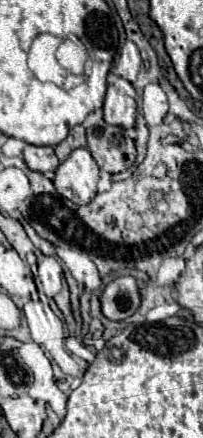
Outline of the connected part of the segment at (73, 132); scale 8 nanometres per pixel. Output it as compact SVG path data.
M76 125L70 129L68 137L56 147L56 155L60 161L64 161L78 147L86 147L86 129L82 125Z

